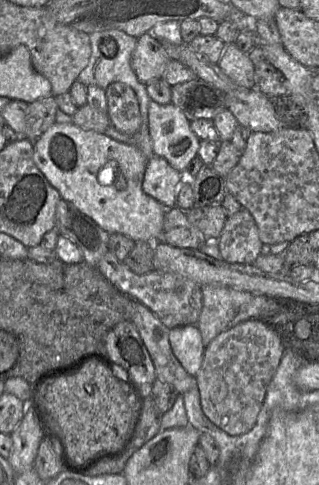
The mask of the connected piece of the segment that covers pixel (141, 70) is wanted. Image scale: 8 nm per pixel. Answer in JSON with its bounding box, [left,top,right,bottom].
[131,34,170,85]

